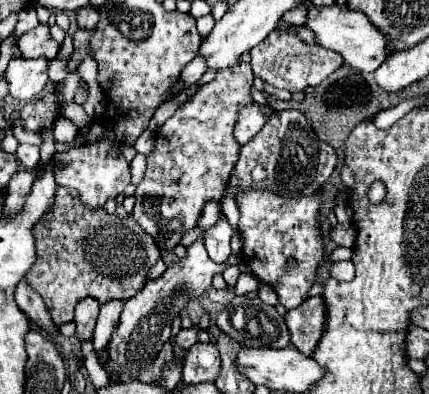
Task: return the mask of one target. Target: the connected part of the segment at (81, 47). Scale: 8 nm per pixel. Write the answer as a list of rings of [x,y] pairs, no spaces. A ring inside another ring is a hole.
[[[77,30],[75,36],[73,36],[73,42],[75,42],[75,54],[71,56],[71,62],[69,62],[69,68],[75,72],[77,66],[81,64],[83,56],[85,54],[91,54],[89,52],[89,38],[91,38],[91,32],[93,30]]]

